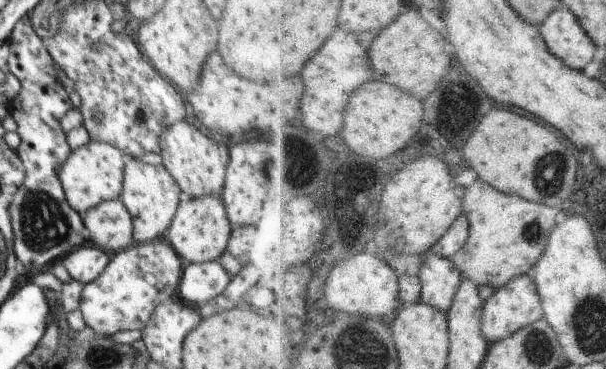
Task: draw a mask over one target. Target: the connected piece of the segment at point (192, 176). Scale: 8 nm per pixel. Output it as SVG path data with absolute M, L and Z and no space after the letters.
M187 120L171 125L167 131L159 135L162 164L173 176L180 191L186 198L219 196L225 185L225 173L229 165L229 149L227 145L219 144L203 135L199 129L189 124Z

